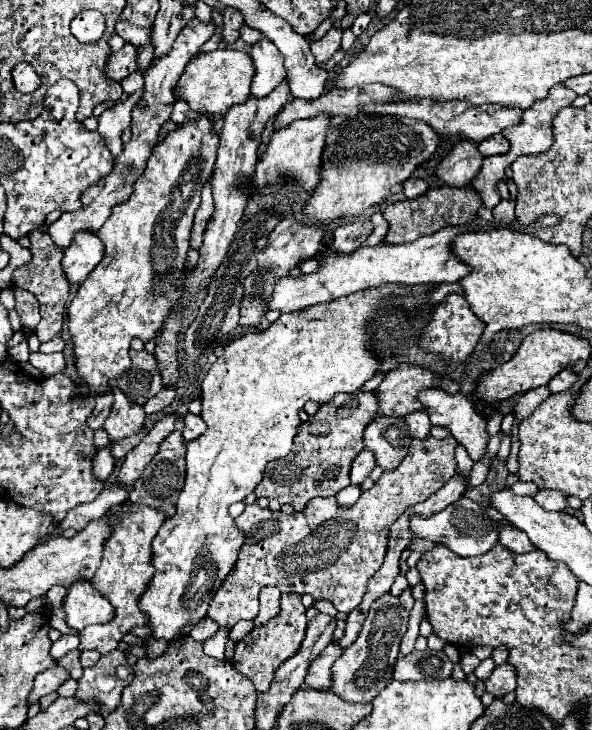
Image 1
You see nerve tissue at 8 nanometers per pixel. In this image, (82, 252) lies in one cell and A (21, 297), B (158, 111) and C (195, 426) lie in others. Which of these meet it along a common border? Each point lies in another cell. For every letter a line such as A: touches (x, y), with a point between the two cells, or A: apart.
A: apart
B: touches (78, 234)
C: apart

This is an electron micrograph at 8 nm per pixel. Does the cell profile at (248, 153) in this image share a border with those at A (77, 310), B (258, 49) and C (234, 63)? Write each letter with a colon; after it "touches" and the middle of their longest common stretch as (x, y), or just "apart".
A: touches (216, 155)
B: touches (268, 92)
C: touches (235, 103)

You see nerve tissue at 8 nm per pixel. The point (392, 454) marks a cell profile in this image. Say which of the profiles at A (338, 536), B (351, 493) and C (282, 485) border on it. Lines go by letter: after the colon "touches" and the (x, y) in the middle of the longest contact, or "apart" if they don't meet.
A: touches (402, 458)
B: apart
C: touches (364, 430)

